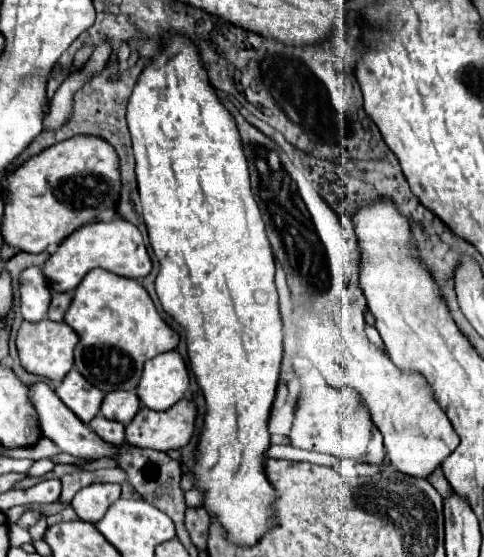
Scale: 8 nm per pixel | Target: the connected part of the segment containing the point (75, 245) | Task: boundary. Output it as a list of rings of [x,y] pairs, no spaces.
[[[122,218],[108,224],[86,224],[58,246],[58,250],[42,266],[42,272],[54,292],[72,292],[86,272],[94,268],[104,268],[124,278],[144,278],[152,270],[152,260],[146,252],[140,230]]]

